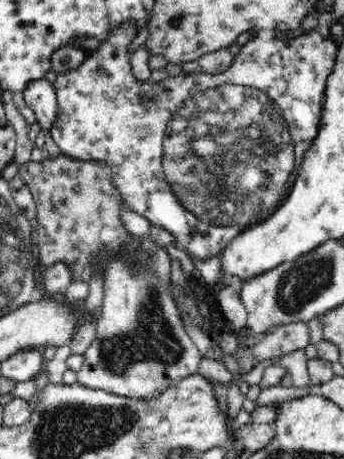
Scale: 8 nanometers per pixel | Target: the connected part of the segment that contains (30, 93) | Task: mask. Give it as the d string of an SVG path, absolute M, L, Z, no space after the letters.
M46 79L31 80L23 91L24 101L33 110L41 130L49 132L57 116L57 93Z

